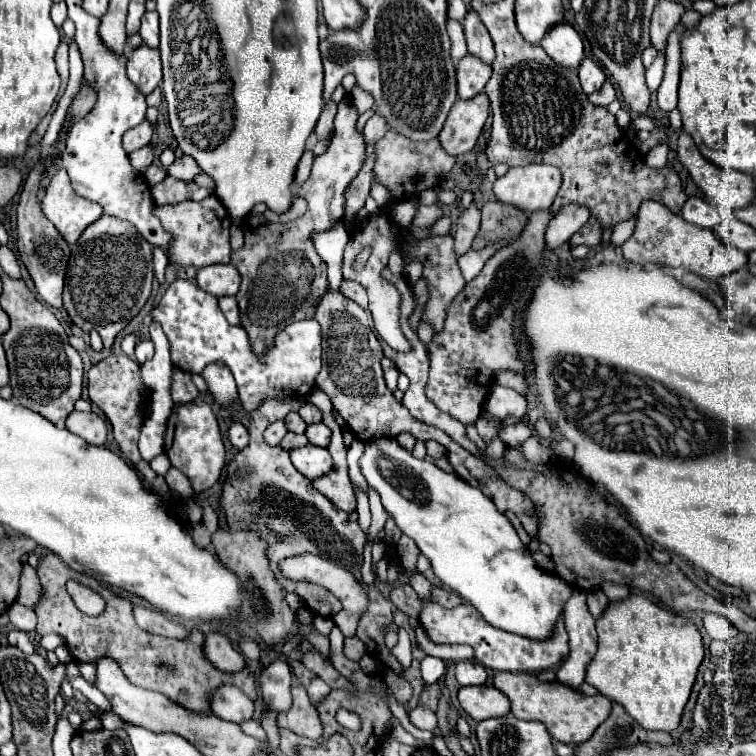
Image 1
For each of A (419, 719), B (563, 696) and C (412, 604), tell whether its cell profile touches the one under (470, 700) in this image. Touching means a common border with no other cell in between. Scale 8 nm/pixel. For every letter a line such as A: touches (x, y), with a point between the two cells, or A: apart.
A: apart
B: touches (505, 695)
C: apart

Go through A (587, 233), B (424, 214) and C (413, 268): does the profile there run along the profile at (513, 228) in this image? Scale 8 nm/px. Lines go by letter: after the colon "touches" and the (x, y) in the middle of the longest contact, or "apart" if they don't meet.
A: apart
B: apart
C: apart

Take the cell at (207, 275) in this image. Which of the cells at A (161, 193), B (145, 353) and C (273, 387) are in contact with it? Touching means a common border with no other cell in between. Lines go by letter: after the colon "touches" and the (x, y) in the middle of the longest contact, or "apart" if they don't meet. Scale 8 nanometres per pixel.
A: apart
B: apart
C: touches (204, 289)

